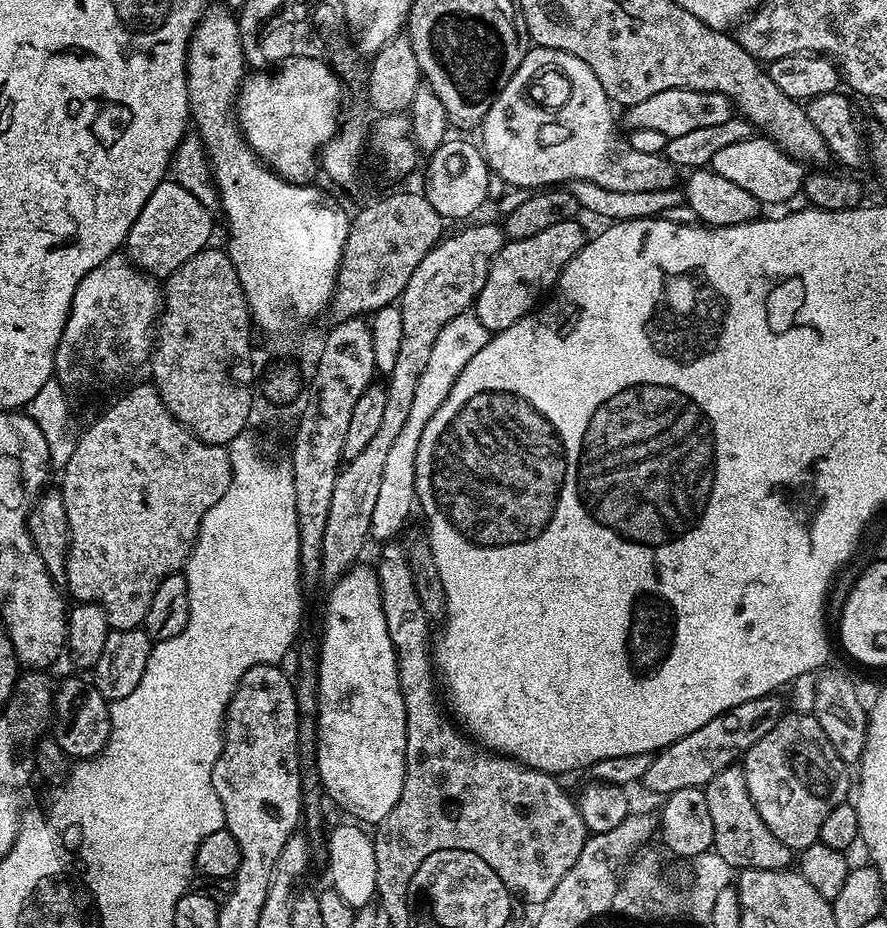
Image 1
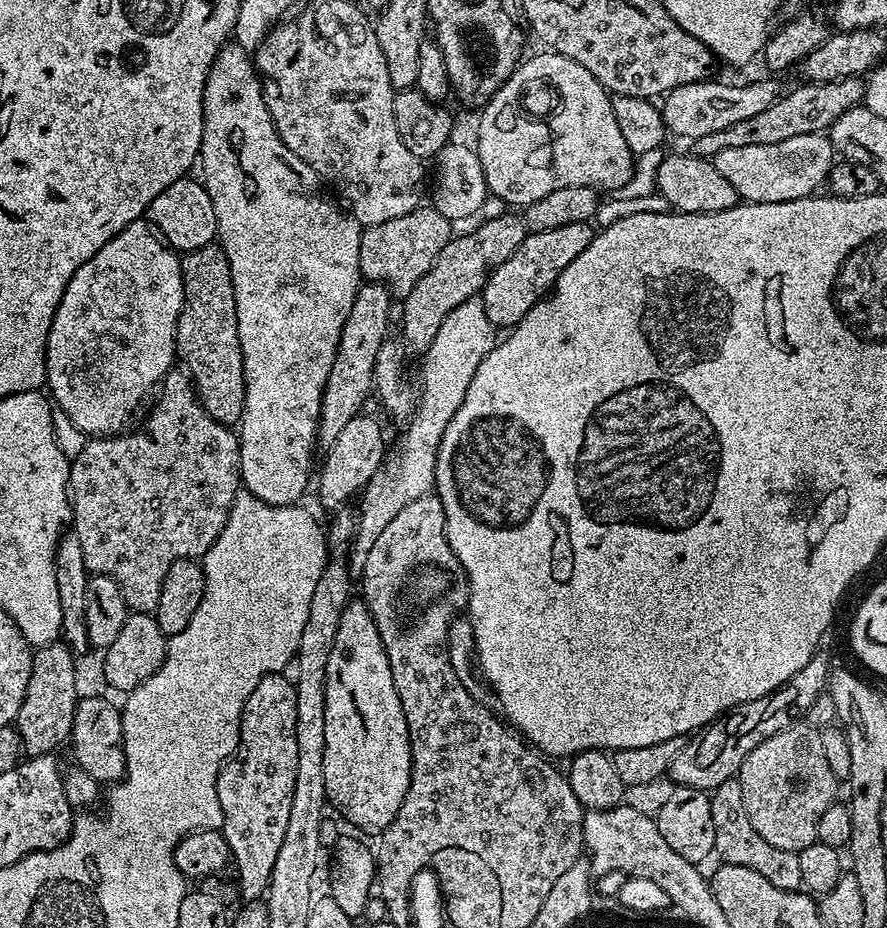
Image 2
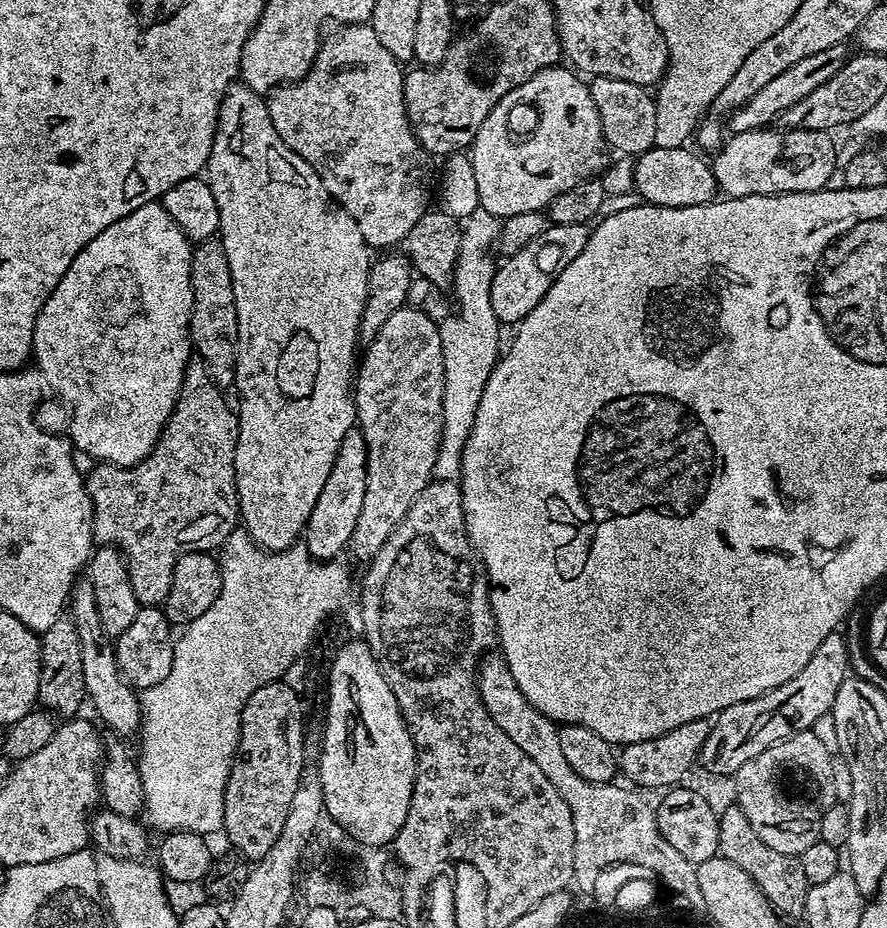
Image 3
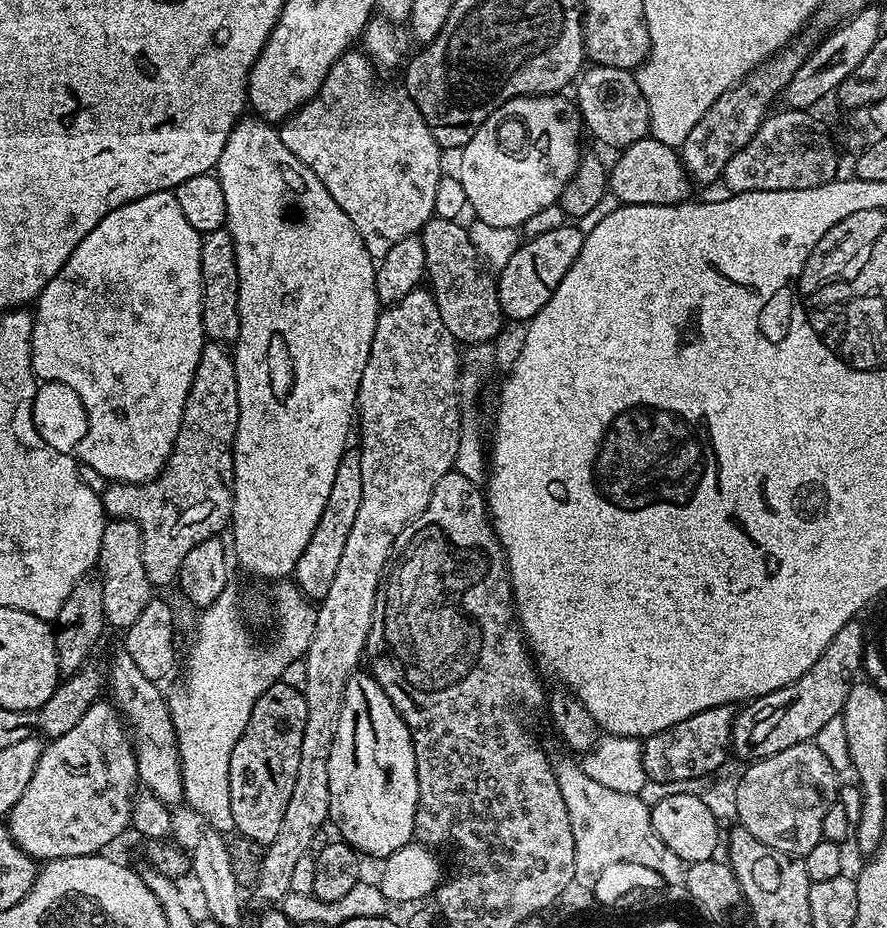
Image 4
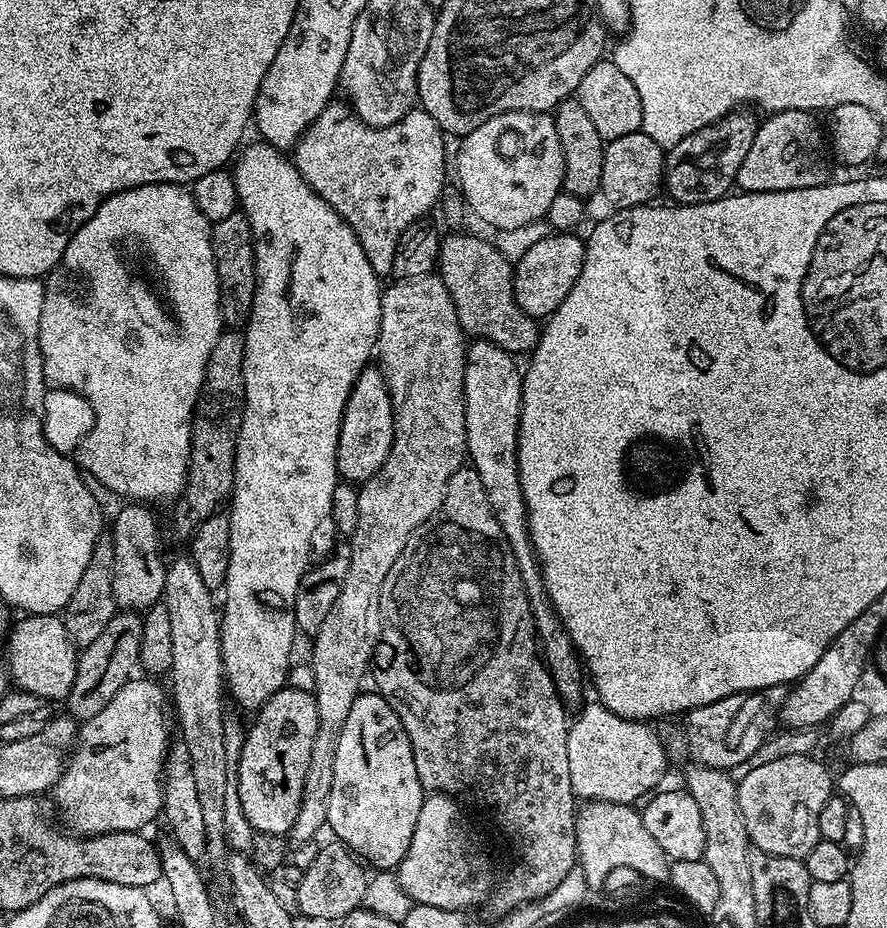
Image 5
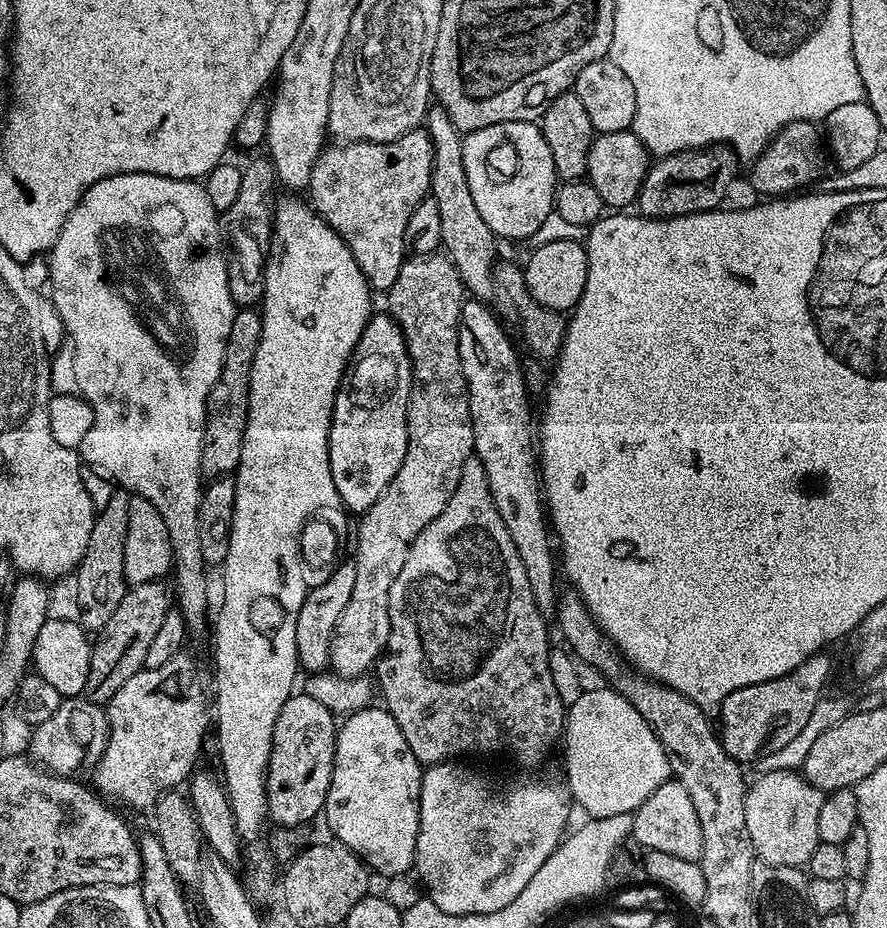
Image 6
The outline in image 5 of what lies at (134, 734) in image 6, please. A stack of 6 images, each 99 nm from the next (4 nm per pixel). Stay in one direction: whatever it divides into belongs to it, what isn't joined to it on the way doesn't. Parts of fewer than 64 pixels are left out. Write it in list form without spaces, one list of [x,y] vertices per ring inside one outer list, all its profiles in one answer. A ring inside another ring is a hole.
[[[137,678],[128,679],[125,684],[110,702],[106,703],[98,714],[94,715],[89,720],[83,721],[78,728],[78,739],[64,765],[64,773],[58,778],[55,787],[51,789],[50,796],[56,799],[55,811],[61,812],[64,815],[63,823],[67,825],[73,833],[81,836],[101,836],[102,834],[110,834],[111,832],[139,832],[147,829],[147,824],[151,822],[155,816],[161,815],[164,807],[164,759],[168,757],[168,750],[170,747],[170,739],[168,740],[168,716],[164,713],[164,704],[166,708],[166,688],[160,685],[152,678],[143,678],[144,680],[137,680]]]

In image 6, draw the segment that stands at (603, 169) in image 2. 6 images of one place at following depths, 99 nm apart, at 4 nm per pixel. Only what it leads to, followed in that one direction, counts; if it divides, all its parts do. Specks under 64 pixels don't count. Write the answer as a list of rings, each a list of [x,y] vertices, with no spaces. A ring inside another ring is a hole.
[[[498,122],[467,133],[462,146],[462,166],[466,166],[466,183],[478,214],[482,214],[482,222],[501,241],[527,241],[554,210],[558,179],[539,123]]]

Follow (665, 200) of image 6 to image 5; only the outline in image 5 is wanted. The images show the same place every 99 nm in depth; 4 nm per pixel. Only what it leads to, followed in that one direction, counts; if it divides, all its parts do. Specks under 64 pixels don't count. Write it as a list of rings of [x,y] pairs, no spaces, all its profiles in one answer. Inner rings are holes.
[[[737,110],[729,112],[721,120],[715,120],[710,126],[682,138],[672,148],[667,149],[664,157],[664,187],[663,191],[668,192],[667,199],[677,204],[701,204],[702,202],[714,202],[729,195],[736,183],[736,175],[741,169],[746,154],[750,153],[754,143],[758,127],[758,120],[751,116],[751,111]]]

